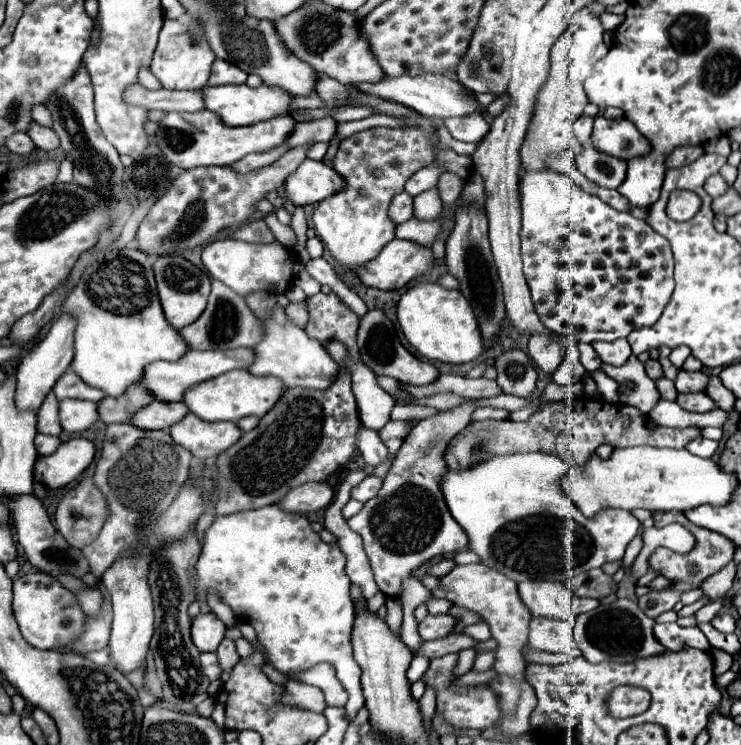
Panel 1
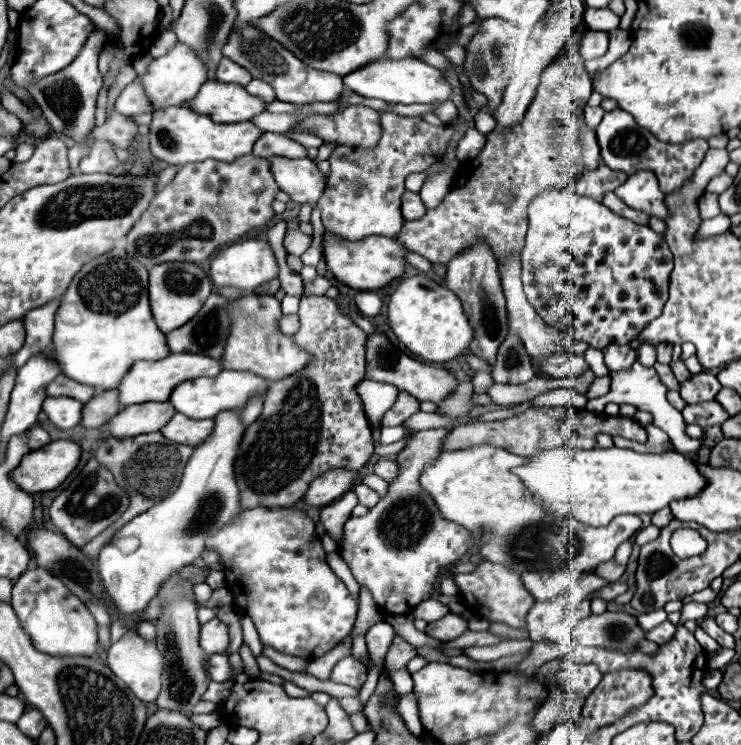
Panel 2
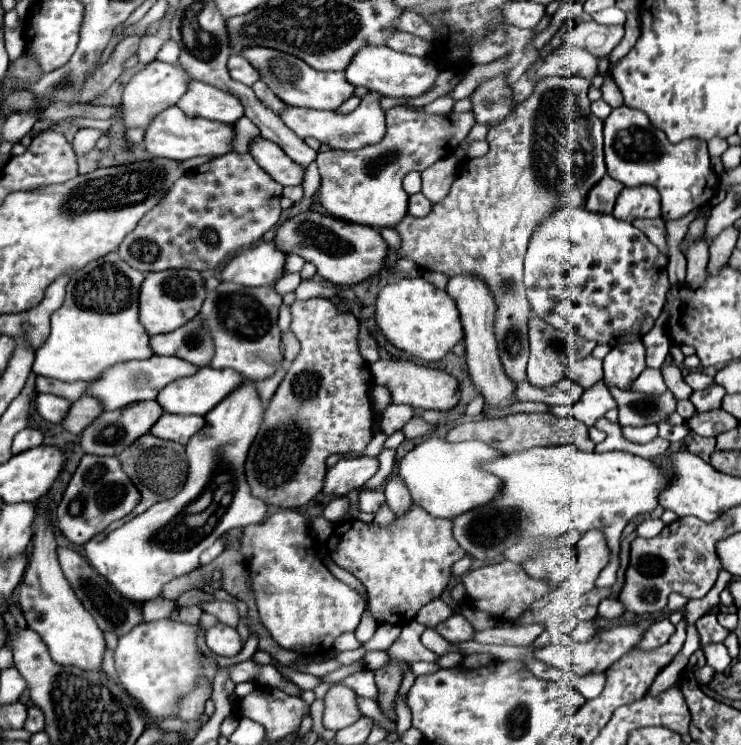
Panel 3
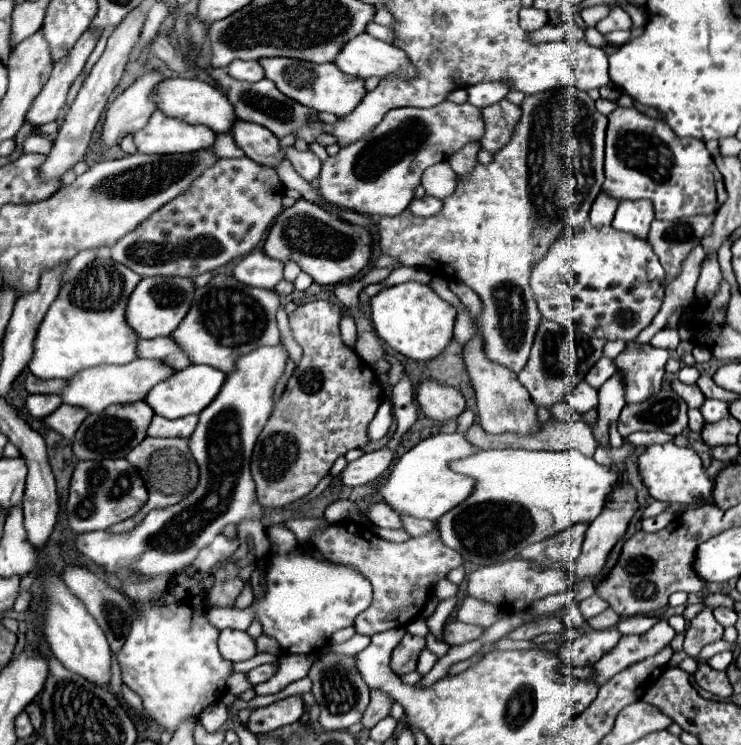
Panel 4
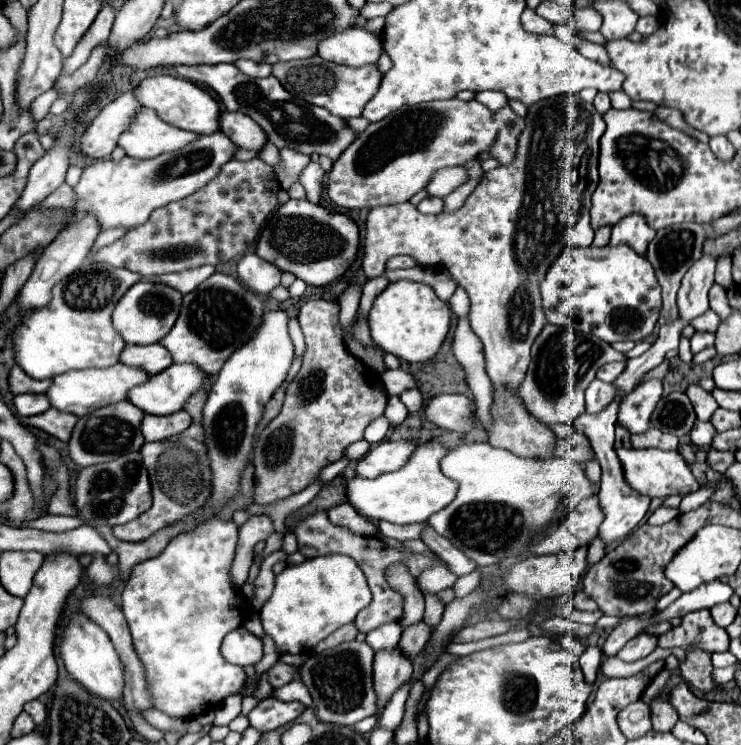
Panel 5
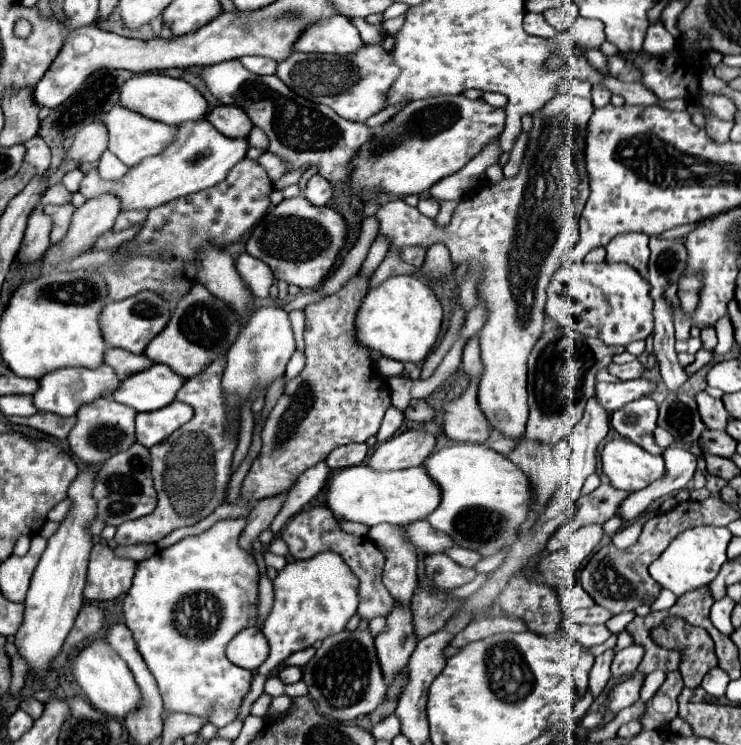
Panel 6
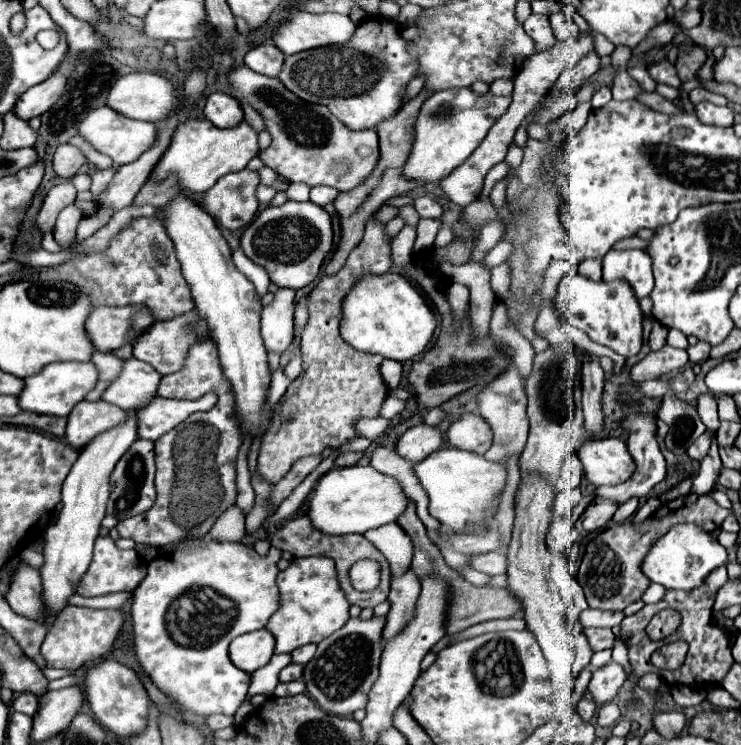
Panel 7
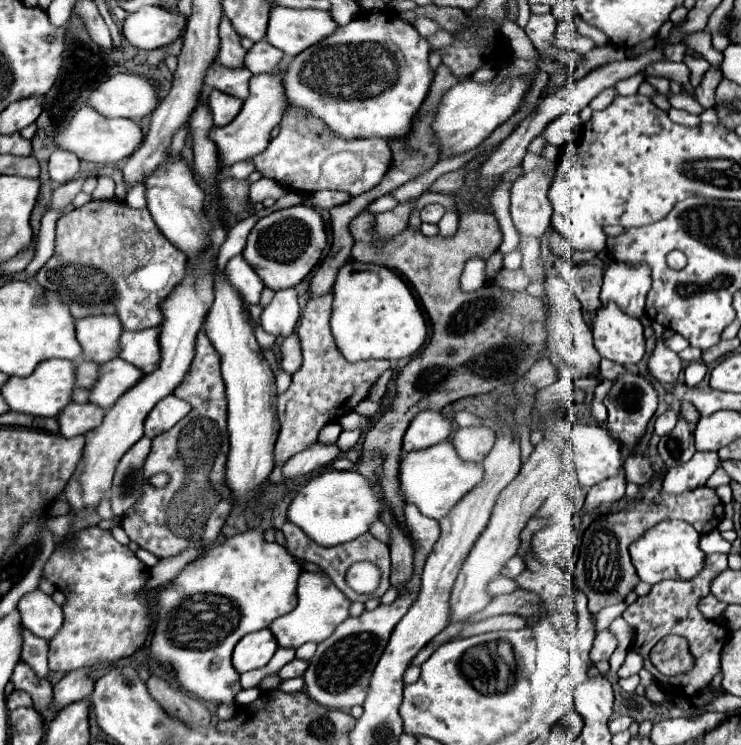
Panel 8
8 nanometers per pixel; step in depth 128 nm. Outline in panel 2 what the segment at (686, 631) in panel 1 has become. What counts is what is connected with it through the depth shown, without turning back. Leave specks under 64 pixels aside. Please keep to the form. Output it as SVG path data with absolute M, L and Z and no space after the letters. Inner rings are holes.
M666 620L664 624L660 624L660 626L656 626L656 628L652 628L652 630L648 632L648 640L656 642L658 646L662 646L662 644L666 644L668 640L672 640L674 634L675 626L669 620ZM696 628L696 640L700 642L700 646L702 646L706 652L714 652L714 650L718 650L718 646L714 644L714 640L712 640L702 628Z

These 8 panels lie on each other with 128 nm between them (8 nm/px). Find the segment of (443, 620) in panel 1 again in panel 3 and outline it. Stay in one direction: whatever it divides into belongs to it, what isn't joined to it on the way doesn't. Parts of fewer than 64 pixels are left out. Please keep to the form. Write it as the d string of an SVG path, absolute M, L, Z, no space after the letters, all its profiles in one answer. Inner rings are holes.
M452 614L448 620L440 622L434 630L440 636L444 636L448 642L454 642L454 644L472 640L474 636L474 628L468 624L468 620L462 614Z

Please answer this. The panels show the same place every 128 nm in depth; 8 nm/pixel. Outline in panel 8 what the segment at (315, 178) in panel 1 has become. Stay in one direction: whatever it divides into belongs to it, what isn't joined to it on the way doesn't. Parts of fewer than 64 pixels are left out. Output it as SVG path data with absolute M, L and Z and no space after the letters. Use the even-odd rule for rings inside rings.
M212 90L208 96L208 110L212 114L214 126L230 124L236 118L236 114L240 112L242 104L244 102L240 98L234 98L234 96L224 94L220 90Z

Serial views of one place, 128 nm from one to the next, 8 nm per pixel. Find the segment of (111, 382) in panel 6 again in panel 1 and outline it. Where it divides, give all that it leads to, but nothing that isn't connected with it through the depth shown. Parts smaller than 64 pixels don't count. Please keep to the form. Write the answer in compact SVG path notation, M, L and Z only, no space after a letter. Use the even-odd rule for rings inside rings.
M238 348L238 350L188 350L186 356L180 362L154 362L144 370L142 386L148 388L158 400L164 402L176 402L176 398L184 398L184 392L200 382L206 382L210 378L216 378L228 370L234 368L248 368L254 362L254 350L252 348Z

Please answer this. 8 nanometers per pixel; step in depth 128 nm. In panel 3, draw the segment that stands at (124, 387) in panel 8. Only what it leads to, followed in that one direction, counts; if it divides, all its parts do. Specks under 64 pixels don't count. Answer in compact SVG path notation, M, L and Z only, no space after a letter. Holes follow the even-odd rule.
M204 366L200 372L196 372L196 376L190 376L184 380L174 380L172 384L168 384L168 388L164 388L160 392L160 398L156 398L156 400L164 408L164 412L206 416L214 406L218 406L228 394L232 394L244 382L246 382L246 378L242 374L238 374L236 370L214 370L210 366Z

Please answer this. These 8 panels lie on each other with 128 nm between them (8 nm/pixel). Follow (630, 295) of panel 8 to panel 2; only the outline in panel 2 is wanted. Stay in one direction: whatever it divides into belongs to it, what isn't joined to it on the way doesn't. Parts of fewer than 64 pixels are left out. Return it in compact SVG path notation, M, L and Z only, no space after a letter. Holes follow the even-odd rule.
M641 170L630 174L626 184L616 188L614 194L630 208L646 212L648 216L664 218L668 214L664 194L658 188L658 178L651 171Z

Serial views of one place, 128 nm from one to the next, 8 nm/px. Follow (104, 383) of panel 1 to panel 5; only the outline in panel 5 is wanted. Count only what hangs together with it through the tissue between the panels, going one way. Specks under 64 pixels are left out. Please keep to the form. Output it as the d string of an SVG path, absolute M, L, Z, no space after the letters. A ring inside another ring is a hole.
M88 264L64 278L52 290L54 298L46 308L28 314L28 320L14 332L16 362L36 380L54 378L74 368L108 368L118 364L126 342L112 326L116 302L142 276L110 264Z

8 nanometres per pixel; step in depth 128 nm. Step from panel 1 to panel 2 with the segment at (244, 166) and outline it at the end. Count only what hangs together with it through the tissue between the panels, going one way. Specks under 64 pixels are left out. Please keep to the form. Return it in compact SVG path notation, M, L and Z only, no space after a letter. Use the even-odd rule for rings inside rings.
M266 132L254 146L254 156L260 158L274 158L274 156L284 156L284 158L304 158L306 148L300 146L298 142L290 140L284 134L272 134Z

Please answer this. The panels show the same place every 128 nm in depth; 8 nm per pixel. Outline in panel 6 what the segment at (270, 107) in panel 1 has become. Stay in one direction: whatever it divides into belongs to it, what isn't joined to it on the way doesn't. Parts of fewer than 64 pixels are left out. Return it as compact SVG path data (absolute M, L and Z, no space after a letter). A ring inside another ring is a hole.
M158 72L132 76L120 92L120 102L130 110L140 112L142 116L148 116L152 120L160 120L160 122L172 124L172 126L202 120L208 112L206 98L194 86L190 86L188 82L184 82L180 78L170 78L170 76L158 74Z

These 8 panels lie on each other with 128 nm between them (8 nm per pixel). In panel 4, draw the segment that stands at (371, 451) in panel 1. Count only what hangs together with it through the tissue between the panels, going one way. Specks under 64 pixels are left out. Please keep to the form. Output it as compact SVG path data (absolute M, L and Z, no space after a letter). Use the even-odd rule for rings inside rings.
M400 516L400 520L402 520L404 530L410 536L420 536L420 534L430 532L434 528L434 524L430 520L420 520L420 518L414 518L414 516Z

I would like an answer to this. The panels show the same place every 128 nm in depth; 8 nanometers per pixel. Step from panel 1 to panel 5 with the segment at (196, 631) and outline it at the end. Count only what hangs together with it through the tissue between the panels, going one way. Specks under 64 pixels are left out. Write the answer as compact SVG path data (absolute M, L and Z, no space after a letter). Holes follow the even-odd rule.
M244 626L228 632L222 642L222 656L230 664L248 666L256 664L262 658L262 640L250 634Z

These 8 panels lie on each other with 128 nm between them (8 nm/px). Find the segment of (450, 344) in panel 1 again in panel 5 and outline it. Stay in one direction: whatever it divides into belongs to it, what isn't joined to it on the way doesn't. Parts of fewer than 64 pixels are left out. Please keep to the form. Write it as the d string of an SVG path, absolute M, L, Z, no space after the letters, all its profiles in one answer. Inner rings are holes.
M398 280L394 284L388 284L388 288L374 300L374 306L368 314L368 324L372 340L384 352L408 362L426 362L440 350L450 330L450 318L450 304L440 300L430 286L410 280Z

